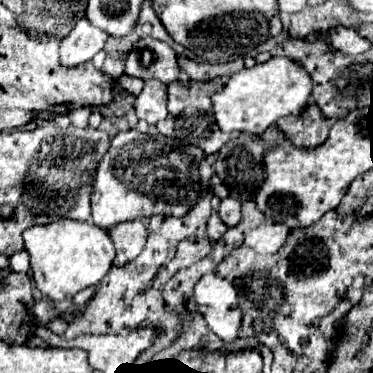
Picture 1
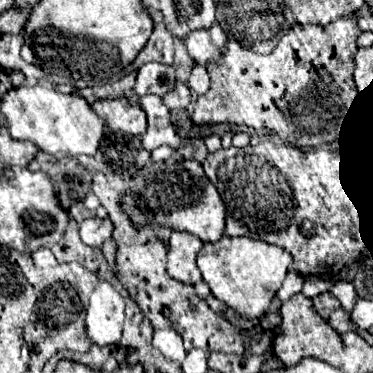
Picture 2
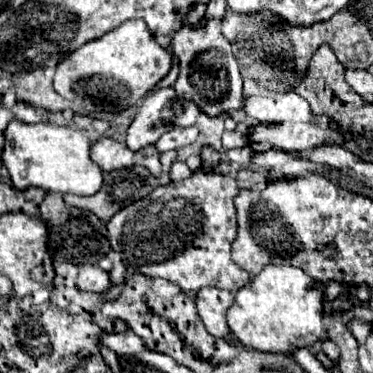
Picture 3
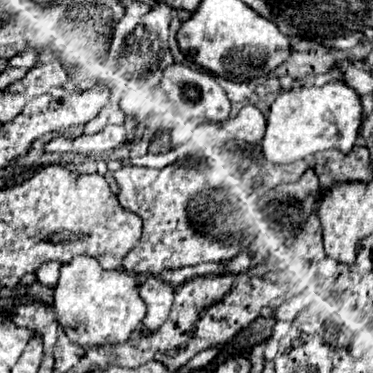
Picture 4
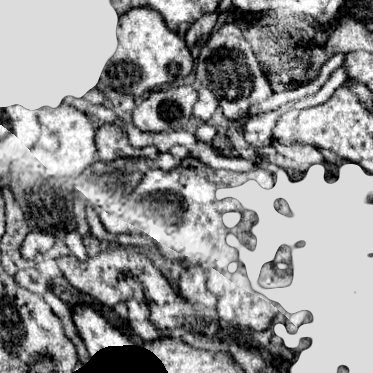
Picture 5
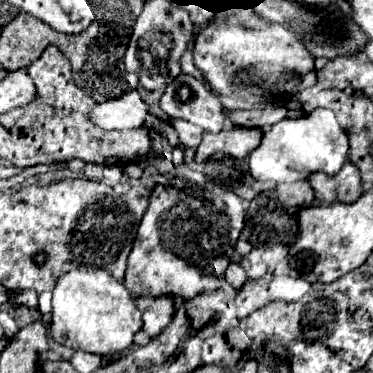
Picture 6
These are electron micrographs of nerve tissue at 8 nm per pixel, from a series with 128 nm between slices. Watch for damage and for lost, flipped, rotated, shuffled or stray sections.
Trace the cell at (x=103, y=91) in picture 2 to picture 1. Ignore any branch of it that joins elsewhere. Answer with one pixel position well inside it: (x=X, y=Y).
(x=199, y=72)

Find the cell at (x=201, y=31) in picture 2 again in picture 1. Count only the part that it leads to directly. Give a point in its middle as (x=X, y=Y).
(x=83, y=42)

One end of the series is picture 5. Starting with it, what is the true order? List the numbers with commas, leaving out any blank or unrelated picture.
5, 4, 3, 6, 1, 2

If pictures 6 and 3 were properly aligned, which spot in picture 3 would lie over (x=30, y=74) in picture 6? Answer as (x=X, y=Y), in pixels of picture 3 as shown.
(x=347, y=66)

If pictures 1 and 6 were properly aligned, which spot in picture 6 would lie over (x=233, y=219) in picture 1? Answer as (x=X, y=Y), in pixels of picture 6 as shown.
(x=251, y=265)

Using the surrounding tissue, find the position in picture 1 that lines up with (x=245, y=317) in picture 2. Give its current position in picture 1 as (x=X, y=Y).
(x=70, y=295)

